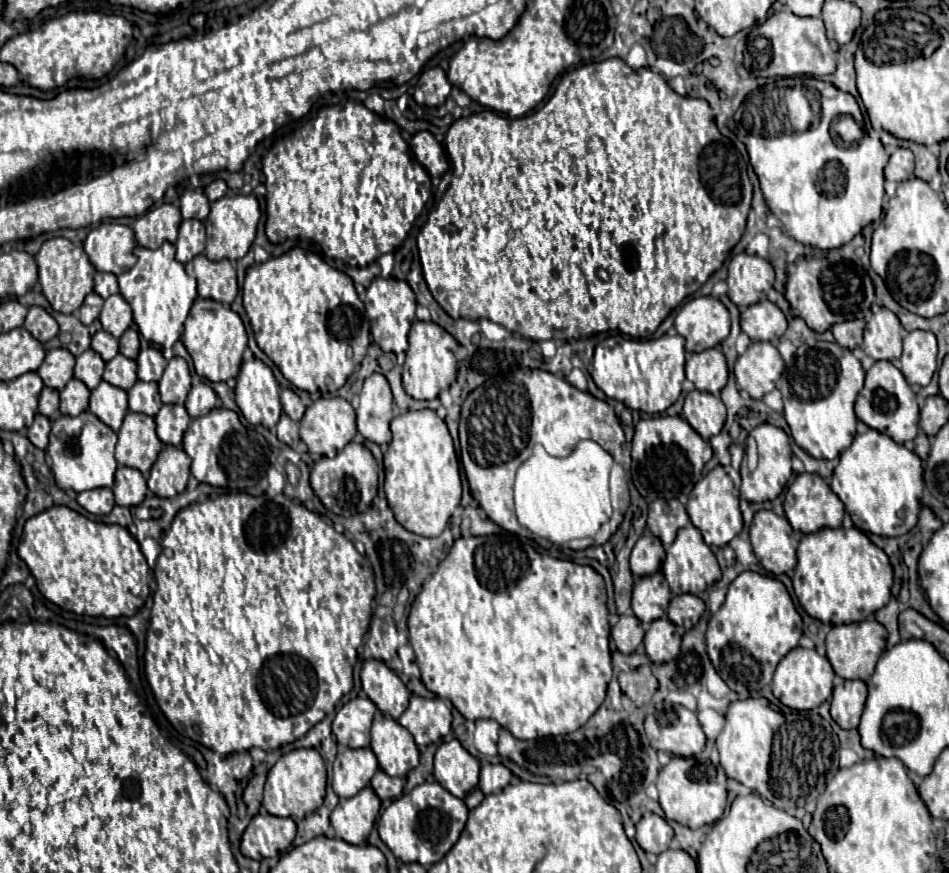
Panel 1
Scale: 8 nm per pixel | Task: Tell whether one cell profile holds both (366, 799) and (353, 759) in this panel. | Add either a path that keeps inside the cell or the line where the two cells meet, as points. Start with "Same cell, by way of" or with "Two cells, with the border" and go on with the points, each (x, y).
Two cells, with the border (340, 798), (354, 797), (354, 795), (358, 793), (358, 791), (361, 791), (362, 789), (365, 789), (366, 787), (370, 786)

